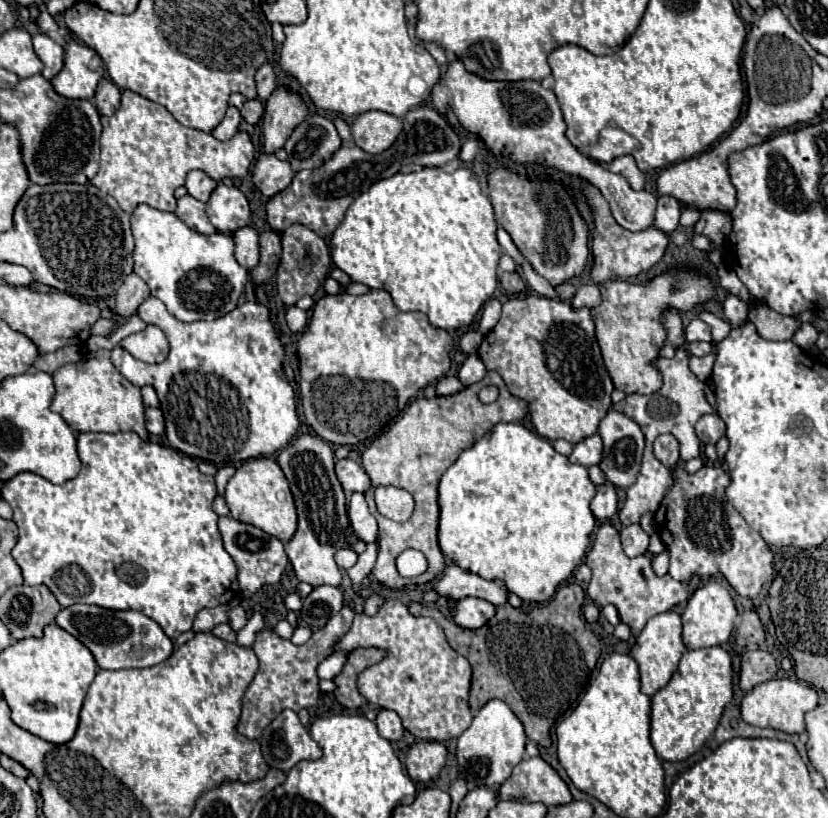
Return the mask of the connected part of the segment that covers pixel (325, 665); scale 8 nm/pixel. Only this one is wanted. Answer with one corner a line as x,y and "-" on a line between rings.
334,651
328,659
324,659
320,665
318,665
318,677
320,679
334,679
340,669
344,667
344,661
346,661
346,651

